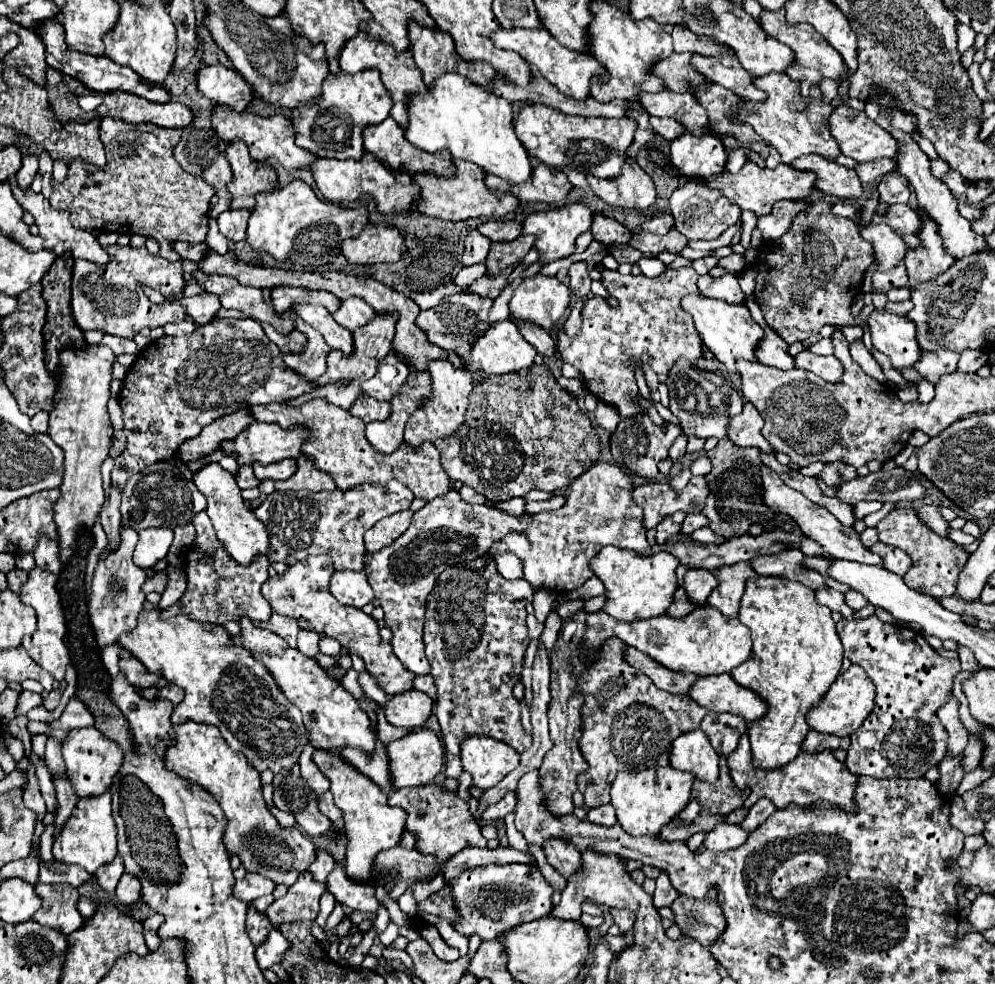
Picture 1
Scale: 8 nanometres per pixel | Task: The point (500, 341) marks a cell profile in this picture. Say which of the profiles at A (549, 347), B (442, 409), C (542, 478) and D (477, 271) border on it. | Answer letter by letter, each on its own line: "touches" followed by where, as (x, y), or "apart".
A: touches (525, 338)
B: touches (470, 374)
C: touches (503, 374)
D: apart

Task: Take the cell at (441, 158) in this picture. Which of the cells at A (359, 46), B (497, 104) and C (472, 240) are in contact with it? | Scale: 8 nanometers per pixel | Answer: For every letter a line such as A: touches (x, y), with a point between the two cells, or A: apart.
A: touches (396, 121)
B: touches (422, 149)
C: apart

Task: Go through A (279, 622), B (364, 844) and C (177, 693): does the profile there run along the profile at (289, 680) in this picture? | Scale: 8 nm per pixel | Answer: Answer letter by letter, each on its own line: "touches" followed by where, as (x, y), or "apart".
A: touches (278, 636)
B: touches (326, 749)
C: apart

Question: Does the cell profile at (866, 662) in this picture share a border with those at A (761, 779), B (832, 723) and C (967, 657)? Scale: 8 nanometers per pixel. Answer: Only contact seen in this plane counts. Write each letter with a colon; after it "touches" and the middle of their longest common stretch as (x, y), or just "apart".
A: touches (849, 770)
B: touches (874, 693)
C: touches (960, 663)

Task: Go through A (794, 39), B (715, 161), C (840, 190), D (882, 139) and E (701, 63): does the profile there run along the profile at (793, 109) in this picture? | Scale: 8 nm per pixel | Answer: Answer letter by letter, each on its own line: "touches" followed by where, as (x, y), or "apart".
A: touches (799, 86)
B: apart
C: touches (811, 154)
D: touches (830, 131)
E: touches (762, 90)

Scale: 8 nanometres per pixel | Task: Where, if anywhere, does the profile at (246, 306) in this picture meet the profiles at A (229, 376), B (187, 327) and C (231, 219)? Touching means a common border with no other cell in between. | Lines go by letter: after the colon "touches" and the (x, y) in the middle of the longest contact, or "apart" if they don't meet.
A: touches (254, 319)
B: apart
C: apart

